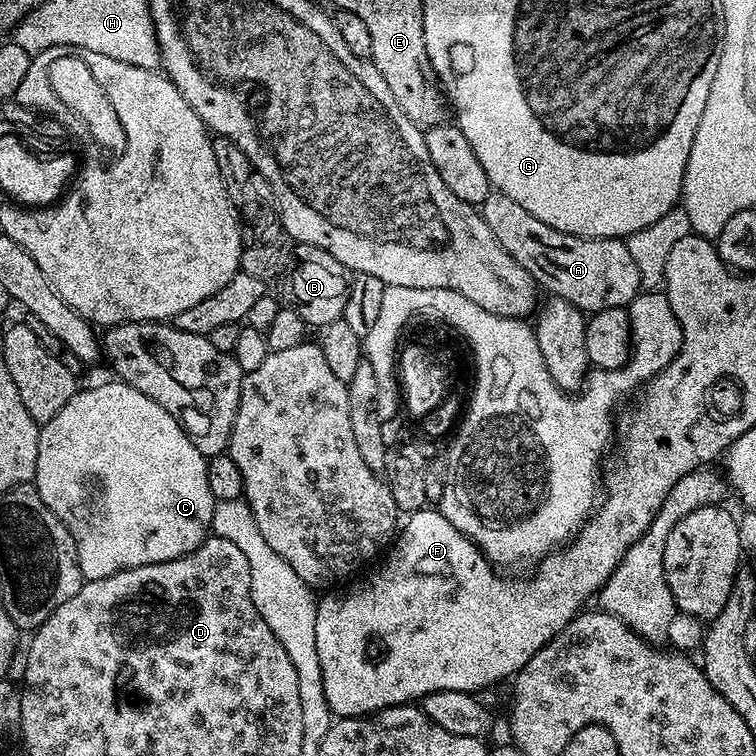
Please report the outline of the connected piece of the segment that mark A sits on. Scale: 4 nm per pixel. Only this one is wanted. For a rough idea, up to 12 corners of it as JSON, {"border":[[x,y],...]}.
{"border":[[514,198],[478,211],[541,289],[585,314],[642,291],[623,239],[554,230]]}

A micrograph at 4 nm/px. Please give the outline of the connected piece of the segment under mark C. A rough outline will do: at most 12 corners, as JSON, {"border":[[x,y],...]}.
{"border":[[84,388],[35,486],[85,581],[208,539],[207,459],[158,402]]}

